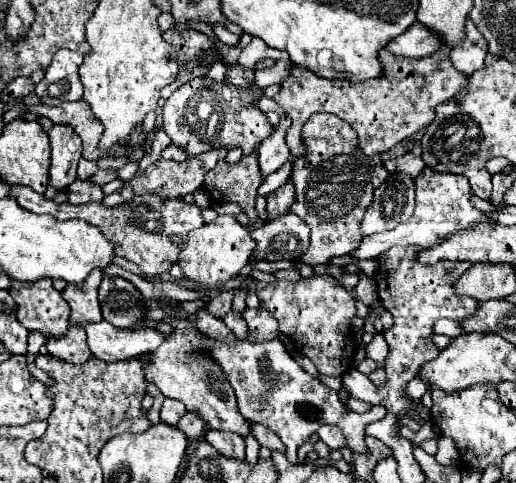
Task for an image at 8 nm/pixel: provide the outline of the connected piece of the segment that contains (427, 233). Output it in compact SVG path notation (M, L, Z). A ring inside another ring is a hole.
M425 167L419 177L415 177L415 211L413 215L397 225L393 231L383 231L377 235L369 235L361 241L359 249L351 253L351 259L377 259L379 253L385 253L393 245L417 245L417 247L429 247L439 243L451 233L457 233L459 229L467 229L473 223L489 221L485 213L477 211L471 203L471 187L467 183L467 177L463 175L451 175L451 173L435 173L433 169Z

